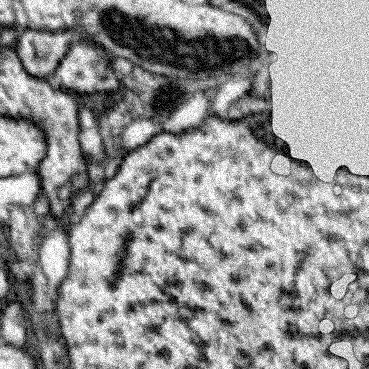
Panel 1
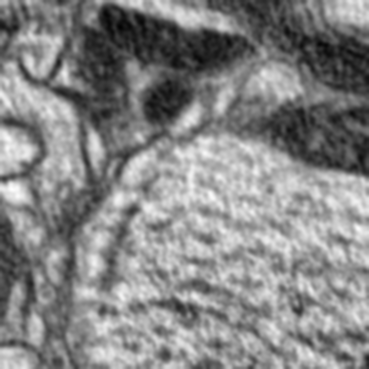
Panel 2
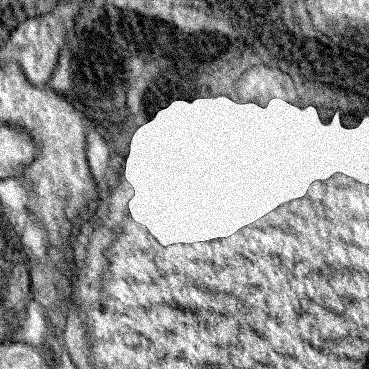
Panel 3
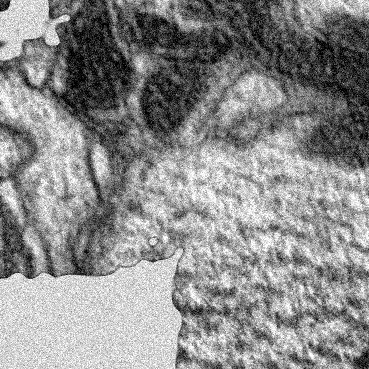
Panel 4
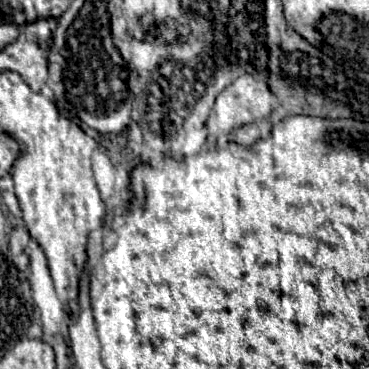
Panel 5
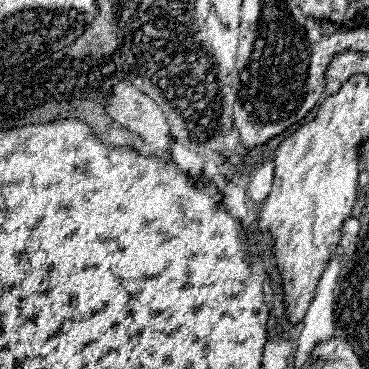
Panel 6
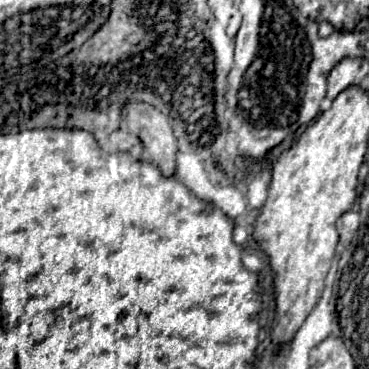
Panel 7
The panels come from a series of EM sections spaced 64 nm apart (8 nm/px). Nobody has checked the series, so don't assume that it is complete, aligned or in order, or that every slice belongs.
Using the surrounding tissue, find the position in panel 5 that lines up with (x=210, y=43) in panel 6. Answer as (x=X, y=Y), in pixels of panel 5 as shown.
(x=158, y=43)

